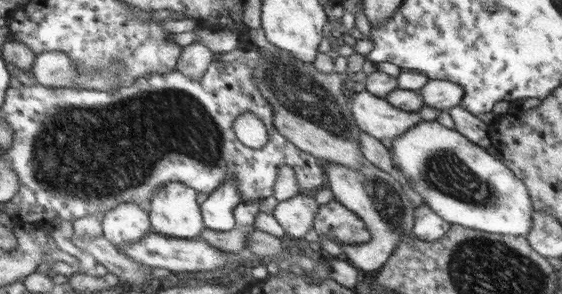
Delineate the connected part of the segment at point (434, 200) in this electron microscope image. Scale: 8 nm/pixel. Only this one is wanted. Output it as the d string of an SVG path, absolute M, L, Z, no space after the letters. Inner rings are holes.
M422 121L392 140L393 165L408 181L408 186L422 196L440 219L452 225L482 232L526 237L532 230L534 206L529 189L513 169L492 158L484 148L470 142L456 129L449 129L438 121Z

